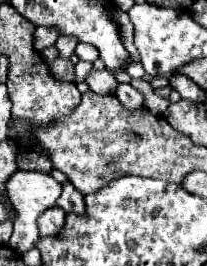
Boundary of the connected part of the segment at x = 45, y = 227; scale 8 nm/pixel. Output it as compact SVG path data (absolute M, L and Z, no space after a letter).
M49 207L49 211L41 213L41 219L37 219L41 237L57 235L57 231L61 231L63 225L65 225L65 211L61 211L59 207Z

